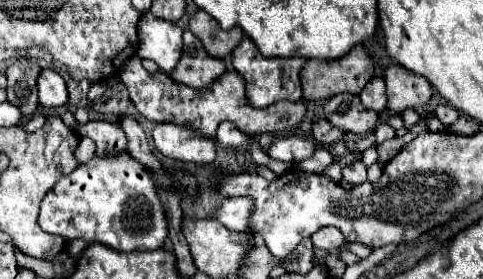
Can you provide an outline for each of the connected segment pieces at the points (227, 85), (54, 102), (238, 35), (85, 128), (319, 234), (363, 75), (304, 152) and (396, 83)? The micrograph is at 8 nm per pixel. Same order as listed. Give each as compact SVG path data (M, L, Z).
M134 55L126 61L124 69L120 71L120 81L126 85L132 103L136 109L150 121L154 123L188 123L194 129L206 133L206 135L216 135L216 129L222 121L234 123L242 133L246 135L258 135L264 131L284 131L292 129L296 123L302 121L306 113L304 101L292 103L292 101L278 101L266 109L254 109L248 105L246 95L244 95L244 85L242 77L236 71L226 71L222 73L216 81L212 81L206 89L192 89L188 85L174 83L164 71L156 71L154 75L148 73L140 57Z
M42 69L38 77L38 91L42 107L64 107L68 103L66 81L60 73L52 69Z
M196 11L190 17L188 29L202 41L206 53L218 59L224 59L226 55L230 55L232 49L236 49L236 45L242 41L242 35L244 35L238 27L228 29L228 31L220 29L214 17L210 17L206 11Z
M98 119L98 121L88 121L84 125L76 125L76 129L78 129L80 135L86 135L86 137L94 139L94 143L98 147L96 155L126 149L126 135L120 129L120 125Z
M322 227L322 229L318 229L318 231L312 235L314 247L326 249L326 251L338 249L338 247L342 245L342 241L344 241L342 233L340 233L338 229L334 229L334 227Z
M356 45L344 59L322 63L322 61L306 61L300 71L300 83L304 91L304 99L328 99L338 93L354 93L358 95L368 79L374 73L374 65L370 57L364 53L362 45Z
M280 137L278 141L274 141L274 145L268 149L270 157L276 161L294 161L300 163L308 157L312 157L316 151L316 145L312 139L306 137Z
M400 65L388 67L384 71L384 81L386 81L388 111L392 113L402 113L408 107L426 103L432 95L432 87L422 75L410 73Z

